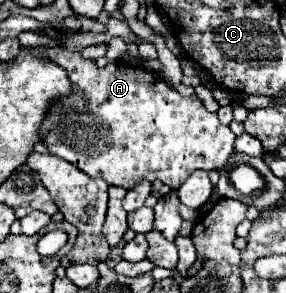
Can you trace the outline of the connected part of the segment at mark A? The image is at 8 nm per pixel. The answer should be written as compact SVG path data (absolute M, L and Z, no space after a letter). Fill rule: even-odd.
M33 48L33 52L43 54L63 66L69 72L69 80L81 88L81 94L71 94L51 104L49 114L41 126L41 134L51 154L65 158L89 176L101 176L111 186L123 186L127 190L141 180L161 180L163 184L177 190L193 170L201 168L209 172L223 168L229 156L235 152L235 134L229 130L229 126L219 122L215 112L205 110L197 94L185 98L165 80L149 74L141 66L115 62L107 64L105 68L97 68L93 60L83 60L77 52L67 52L61 48Z

